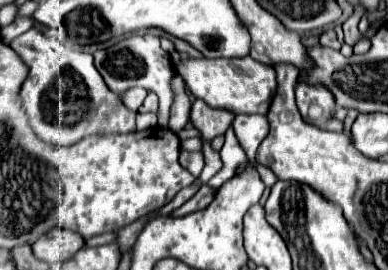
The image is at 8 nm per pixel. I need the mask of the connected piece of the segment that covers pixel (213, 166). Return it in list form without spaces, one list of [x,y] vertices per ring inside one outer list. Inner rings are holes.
[[[201,139],[201,143],[203,143],[203,149],[201,149],[201,151],[203,151],[203,155],[205,155],[205,167],[203,167],[201,175],[199,175],[199,179],[201,179],[201,183],[207,183],[207,181],[223,167],[223,163],[221,163],[219,153],[213,151],[213,147],[211,147],[209,141],[203,141],[203,139]]]

